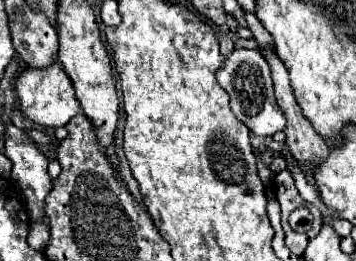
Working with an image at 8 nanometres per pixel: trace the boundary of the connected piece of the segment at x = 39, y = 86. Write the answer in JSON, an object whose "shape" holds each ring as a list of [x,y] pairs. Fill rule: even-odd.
{"shape":[[[54,60],[46,68],[24,68],[20,72],[18,82],[16,82],[16,92],[18,92],[18,102],[24,116],[28,116],[32,122],[40,126],[58,128],[58,126],[66,126],[70,118],[80,112],[76,90],[64,72],[66,70],[62,64],[58,64],[58,60]]]}

